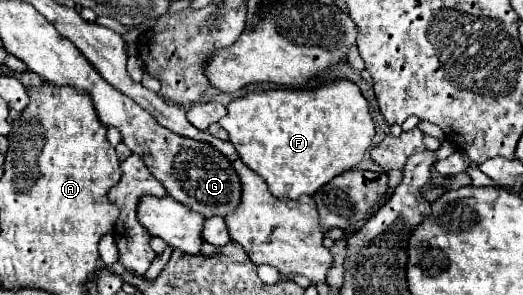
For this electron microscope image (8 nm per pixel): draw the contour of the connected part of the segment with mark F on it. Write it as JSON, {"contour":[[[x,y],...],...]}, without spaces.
{"contour":[[[338,80],[322,84],[314,90],[266,90],[236,98],[228,104],[228,114],[220,120],[220,126],[228,132],[230,142],[240,154],[242,162],[262,176],[276,198],[298,200],[302,194],[314,196],[324,184],[352,170],[368,152],[374,138],[374,122],[368,110],[368,102],[354,82]]]}

